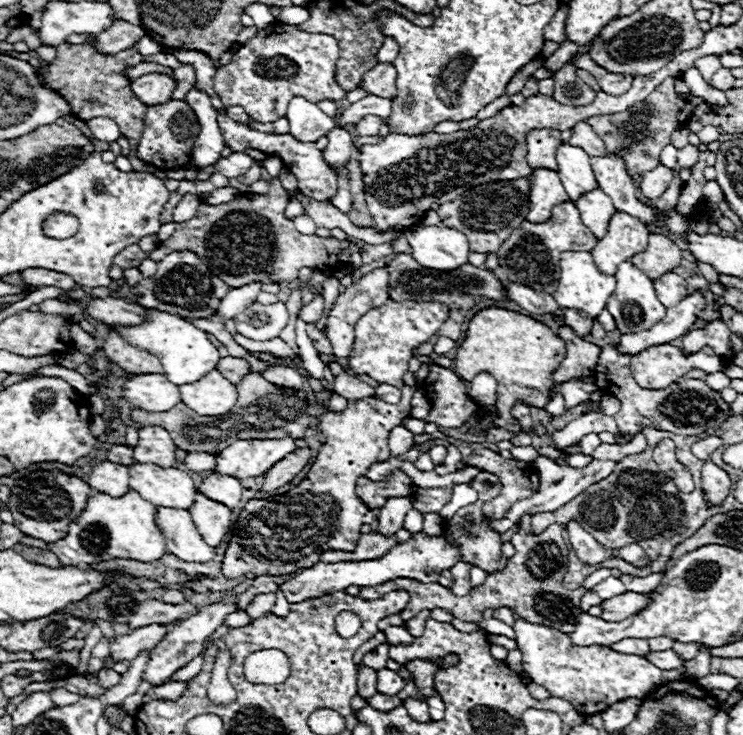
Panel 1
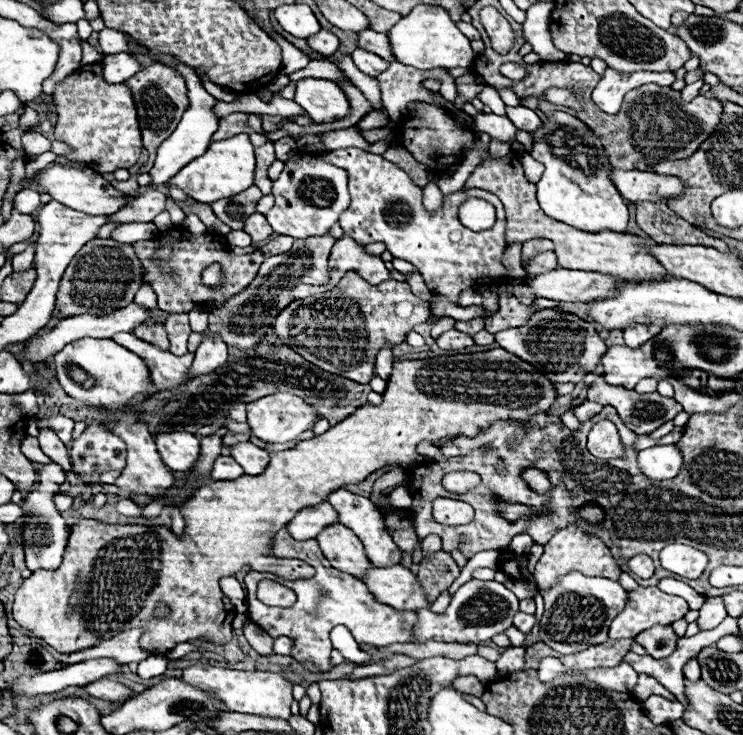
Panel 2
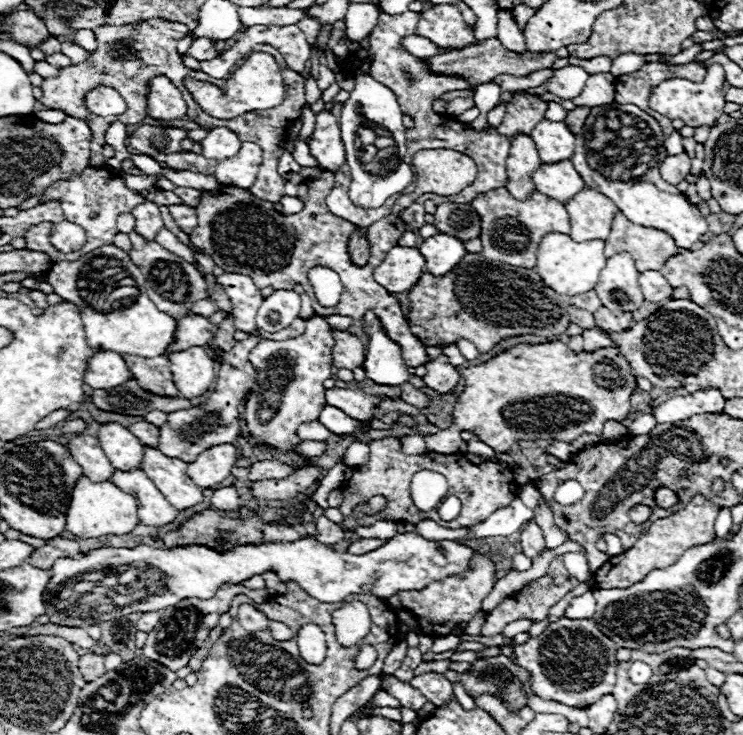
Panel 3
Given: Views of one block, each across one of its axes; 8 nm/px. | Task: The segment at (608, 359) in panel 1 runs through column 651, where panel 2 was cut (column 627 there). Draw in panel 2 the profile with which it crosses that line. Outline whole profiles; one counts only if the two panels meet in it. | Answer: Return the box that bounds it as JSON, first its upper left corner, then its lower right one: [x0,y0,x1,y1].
[588,376,682,434]

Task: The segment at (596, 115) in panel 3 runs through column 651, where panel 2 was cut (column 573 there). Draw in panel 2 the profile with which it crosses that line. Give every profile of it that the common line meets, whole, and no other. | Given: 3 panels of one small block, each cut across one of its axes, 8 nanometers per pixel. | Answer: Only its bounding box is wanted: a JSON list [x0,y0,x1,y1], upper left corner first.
[530,112,628,232]

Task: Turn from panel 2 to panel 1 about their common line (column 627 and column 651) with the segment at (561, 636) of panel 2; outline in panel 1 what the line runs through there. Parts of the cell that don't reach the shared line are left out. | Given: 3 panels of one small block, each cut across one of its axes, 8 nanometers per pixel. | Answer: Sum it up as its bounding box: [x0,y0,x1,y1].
[602,592,652,620]

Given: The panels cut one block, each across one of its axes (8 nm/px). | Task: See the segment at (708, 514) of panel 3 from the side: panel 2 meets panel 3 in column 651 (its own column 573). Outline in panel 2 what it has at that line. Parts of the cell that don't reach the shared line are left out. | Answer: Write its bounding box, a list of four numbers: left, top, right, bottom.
[534,526,622,590]

